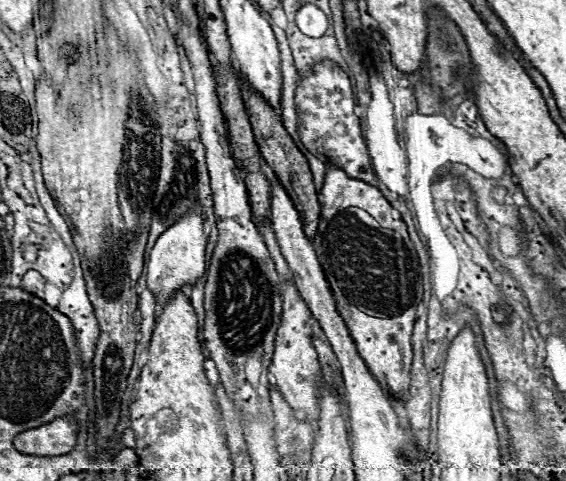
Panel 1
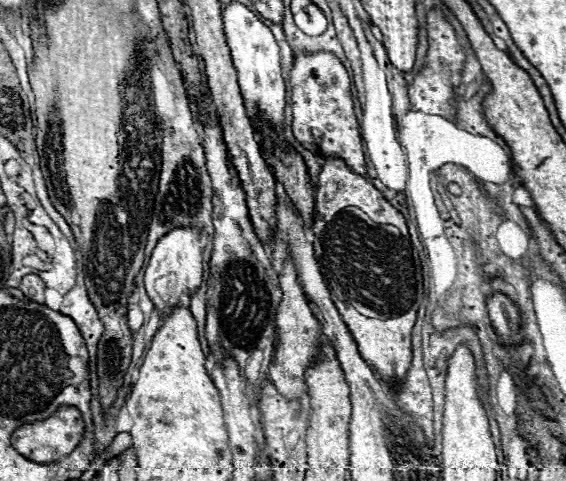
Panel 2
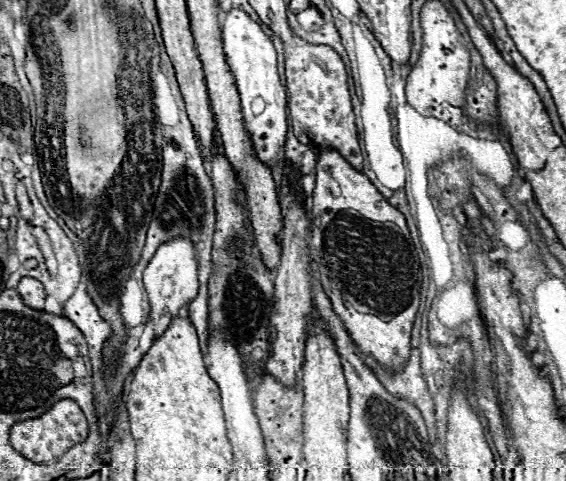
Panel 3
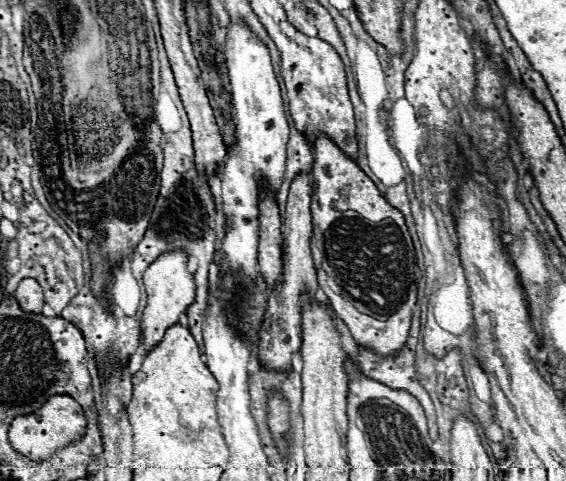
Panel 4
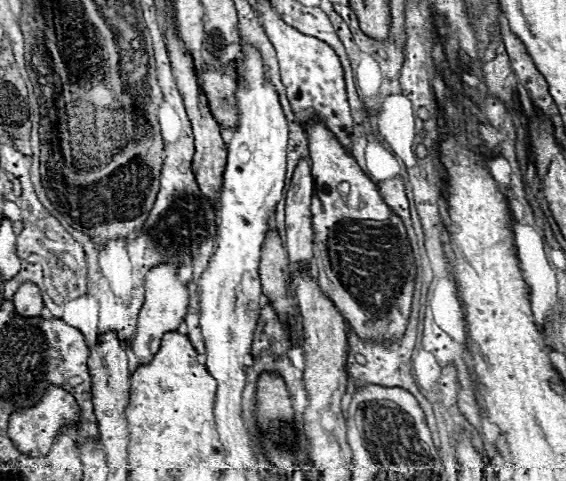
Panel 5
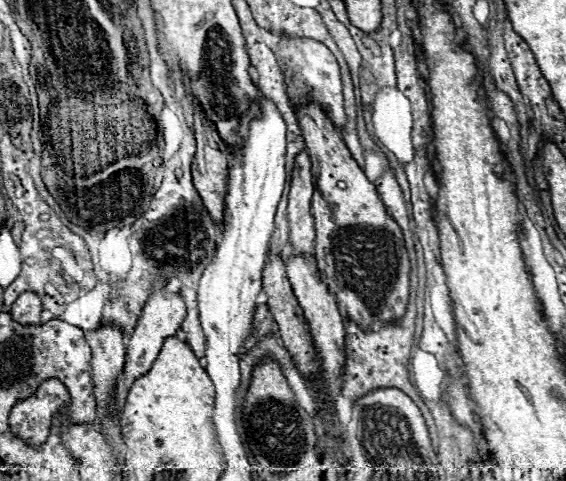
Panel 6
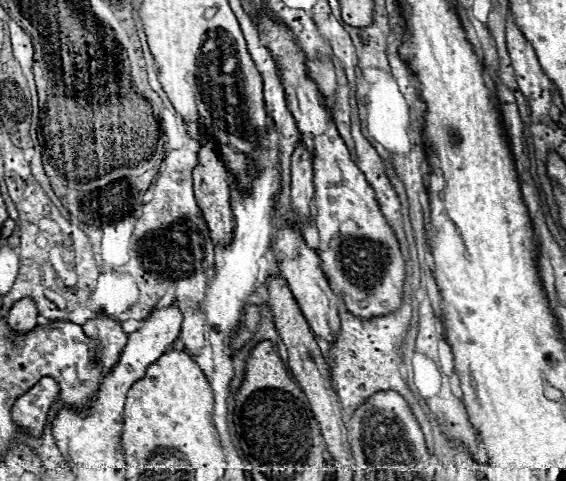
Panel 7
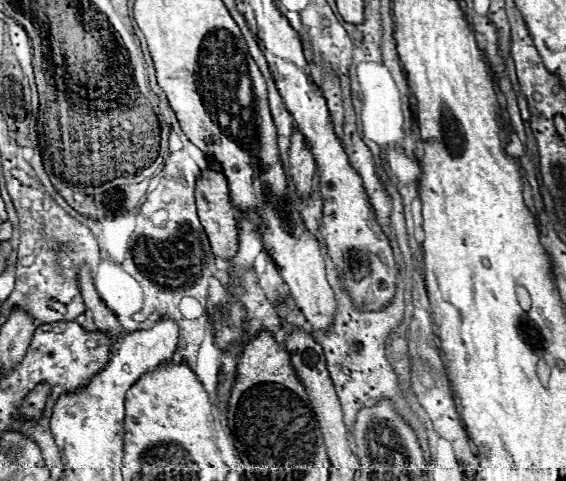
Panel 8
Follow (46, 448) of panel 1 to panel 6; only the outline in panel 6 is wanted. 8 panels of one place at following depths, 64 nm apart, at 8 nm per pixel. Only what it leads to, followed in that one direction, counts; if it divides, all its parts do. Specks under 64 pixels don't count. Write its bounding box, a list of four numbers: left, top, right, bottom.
[10,378,68,446]

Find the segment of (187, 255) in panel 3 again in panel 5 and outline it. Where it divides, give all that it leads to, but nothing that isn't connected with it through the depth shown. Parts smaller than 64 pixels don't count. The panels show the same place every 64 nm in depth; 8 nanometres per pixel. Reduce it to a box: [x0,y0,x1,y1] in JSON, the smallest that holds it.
[132,264,188,368]

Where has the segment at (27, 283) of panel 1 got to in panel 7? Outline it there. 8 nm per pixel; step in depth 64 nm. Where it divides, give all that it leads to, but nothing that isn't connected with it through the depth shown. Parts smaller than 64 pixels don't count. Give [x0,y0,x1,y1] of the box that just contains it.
[6,298,38,336]

